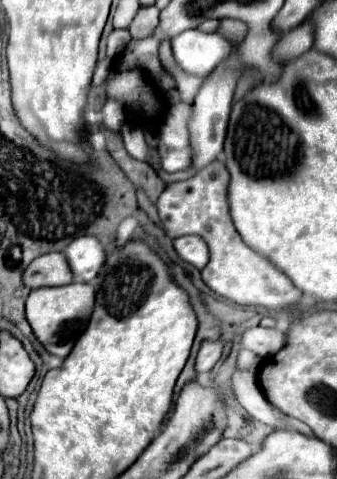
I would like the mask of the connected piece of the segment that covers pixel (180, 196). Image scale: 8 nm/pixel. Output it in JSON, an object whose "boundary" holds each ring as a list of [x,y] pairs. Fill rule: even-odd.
{"boundary":[[[213,161],[201,169],[195,177],[179,183],[169,183],[161,197],[157,199],[159,219],[165,233],[175,239],[177,235],[199,235],[207,241],[211,259],[201,271],[205,285],[217,295],[243,305],[243,307],[265,307],[269,311],[293,309],[301,303],[303,293],[293,287],[293,283],[273,267],[265,257],[249,249],[241,235],[237,233],[231,213],[229,213],[229,173],[223,163]]]}

